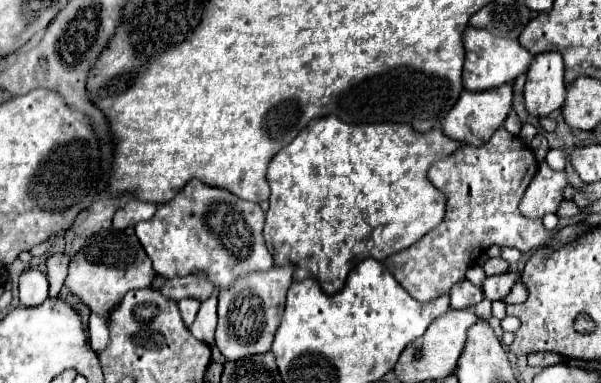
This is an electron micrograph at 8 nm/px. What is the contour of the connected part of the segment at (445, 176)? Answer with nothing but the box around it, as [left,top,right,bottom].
[384,128,558,302]

